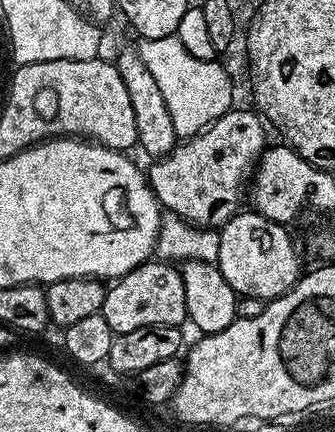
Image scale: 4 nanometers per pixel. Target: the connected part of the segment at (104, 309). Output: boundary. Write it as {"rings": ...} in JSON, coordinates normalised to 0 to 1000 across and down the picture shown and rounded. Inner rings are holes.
{"rings":[[[493,602],[427,604],[400,627],[343,644],[313,667],[310,699],[296,720],[328,748],[337,773],[412,766],[412,757],[546,755],[564,741],[546,637],[522,611]]]}

